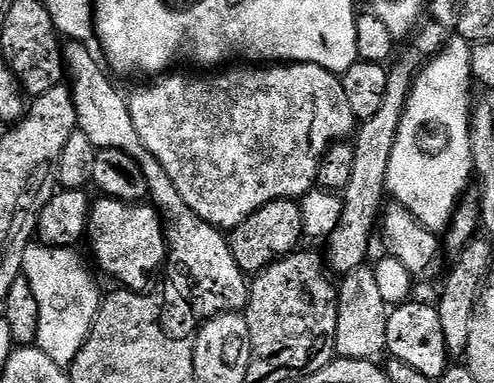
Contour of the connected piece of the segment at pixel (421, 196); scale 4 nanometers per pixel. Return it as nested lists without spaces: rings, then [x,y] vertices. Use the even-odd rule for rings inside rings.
[[[450,36],[441,47],[441,52],[428,62],[425,70],[418,72],[413,78],[413,90],[403,111],[403,119],[399,127],[399,135],[395,139],[395,147],[391,151],[391,163],[387,167],[385,188],[388,196],[396,204],[401,205],[423,227],[432,233],[444,234],[449,228],[449,220],[457,209],[457,202],[465,196],[470,188],[469,176],[474,176],[473,152],[471,151],[471,110],[474,98],[469,98],[469,85],[474,84],[471,71],[471,45],[462,37]]]

